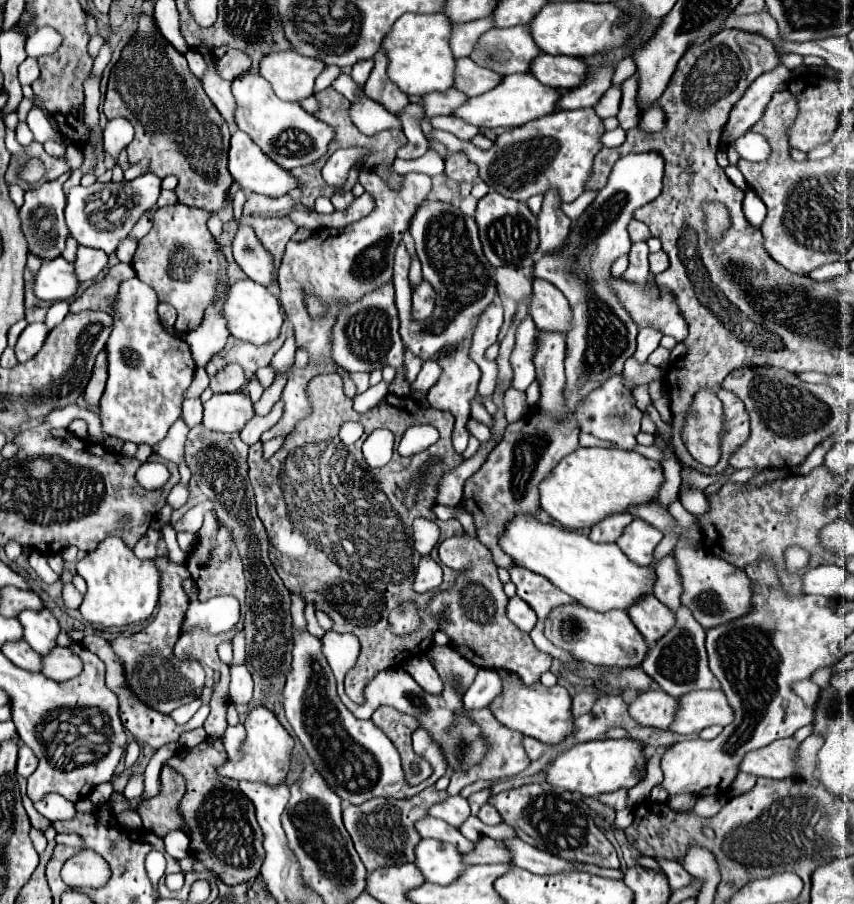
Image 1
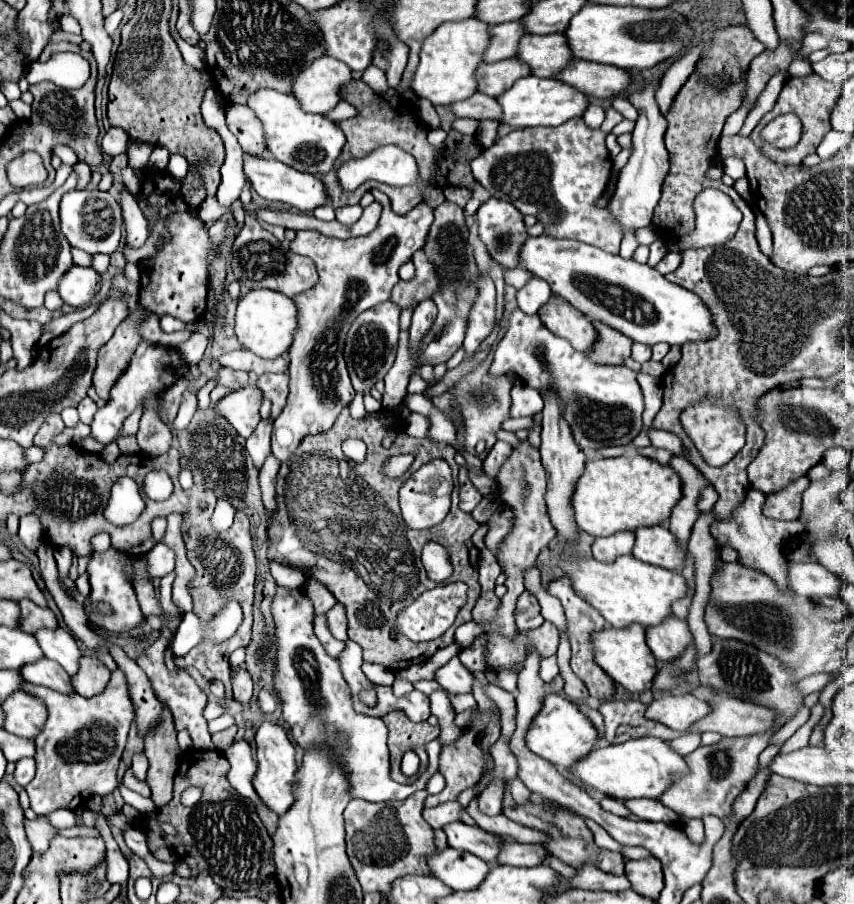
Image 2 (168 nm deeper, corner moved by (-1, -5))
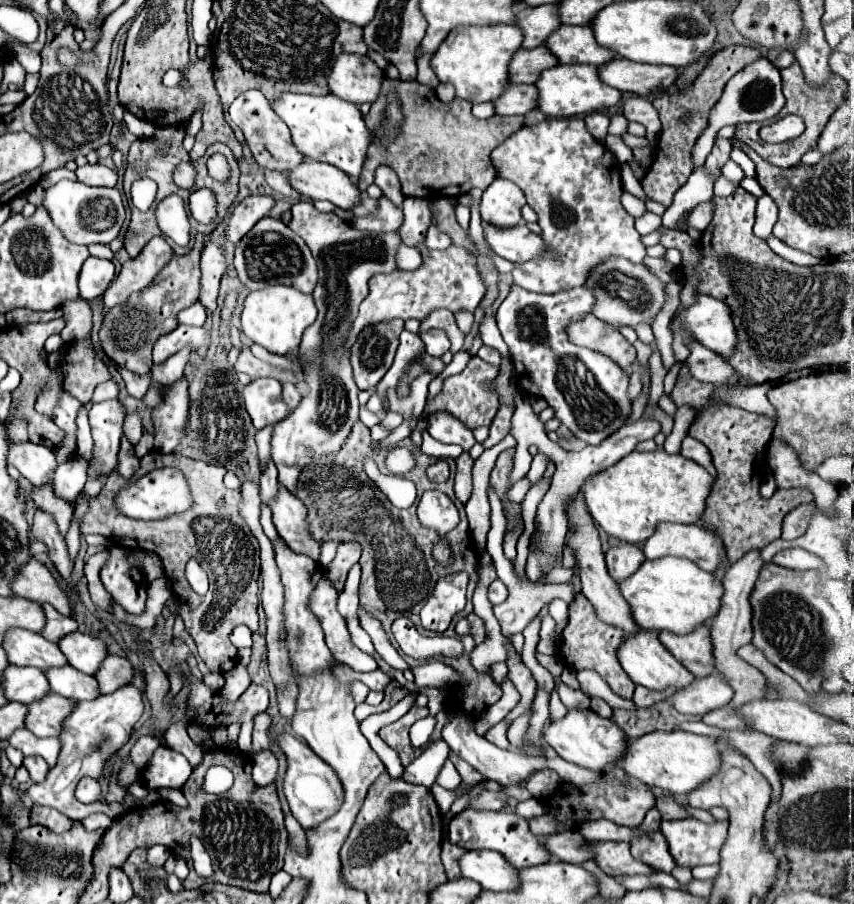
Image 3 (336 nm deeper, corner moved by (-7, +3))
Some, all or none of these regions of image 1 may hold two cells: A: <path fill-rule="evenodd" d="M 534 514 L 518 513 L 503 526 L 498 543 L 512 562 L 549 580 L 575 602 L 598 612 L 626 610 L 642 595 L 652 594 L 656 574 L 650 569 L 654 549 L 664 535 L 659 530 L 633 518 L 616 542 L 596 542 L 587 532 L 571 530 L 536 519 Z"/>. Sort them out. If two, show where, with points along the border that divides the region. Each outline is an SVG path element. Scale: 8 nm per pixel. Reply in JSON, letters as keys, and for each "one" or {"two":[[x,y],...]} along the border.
{"A":{"two":[[616,542],[618,548],[631,561],[648,566]]}}

